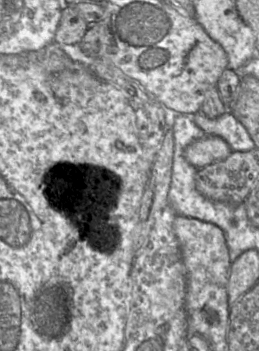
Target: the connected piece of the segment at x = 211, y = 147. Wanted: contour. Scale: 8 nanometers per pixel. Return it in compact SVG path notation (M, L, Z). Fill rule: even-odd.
M207 135L192 142L185 149L184 155L191 165L201 169L226 159L232 152L229 144L223 138Z

